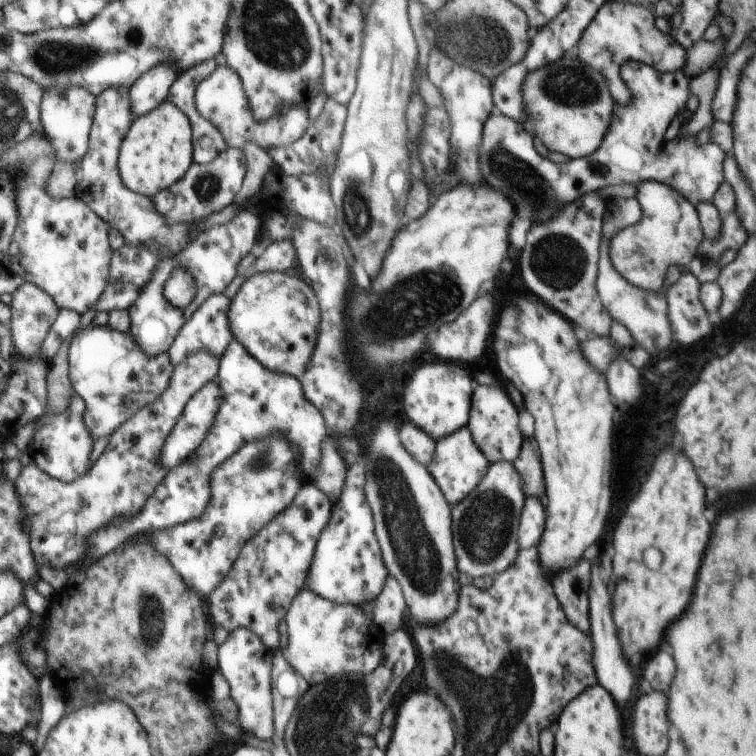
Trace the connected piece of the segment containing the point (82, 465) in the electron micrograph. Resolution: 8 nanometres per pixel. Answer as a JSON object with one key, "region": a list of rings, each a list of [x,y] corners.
{"region":[[[72,394],[70,404],[64,414],[46,414],[44,418],[38,418],[36,432],[32,442],[28,444],[27,453],[34,462],[52,478],[62,482],[74,482],[88,474],[90,468],[90,455],[94,440],[84,424],[85,404],[84,399],[78,394]]]}

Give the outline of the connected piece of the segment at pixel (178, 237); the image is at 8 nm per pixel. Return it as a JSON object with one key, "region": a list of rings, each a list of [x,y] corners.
{"region":[[[130,87],[108,88],[100,94],[100,98],[96,97],[96,126],[91,126],[92,150],[88,152],[88,158],[81,158],[78,166],[76,196],[80,202],[86,203],[102,217],[102,220],[106,220],[112,229],[118,230],[126,244],[132,246],[148,244],[158,252],[160,258],[174,258],[202,234],[203,228],[192,230],[192,223],[166,224],[164,216],[156,212],[152,197],[132,192],[124,186],[119,172],[119,154],[124,136],[134,124],[130,108]]]}

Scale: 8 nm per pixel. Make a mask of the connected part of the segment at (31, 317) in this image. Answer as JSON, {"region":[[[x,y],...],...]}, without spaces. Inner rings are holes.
{"region":[[[28,281],[22,283],[22,286],[11,295],[12,300],[9,307],[11,308],[11,336],[15,354],[24,356],[24,358],[38,358],[38,360],[46,362],[42,358],[40,350],[43,349],[44,338],[54,328],[62,308],[60,308],[59,304],[55,302],[55,299],[47,291],[34,286],[34,284]]]}

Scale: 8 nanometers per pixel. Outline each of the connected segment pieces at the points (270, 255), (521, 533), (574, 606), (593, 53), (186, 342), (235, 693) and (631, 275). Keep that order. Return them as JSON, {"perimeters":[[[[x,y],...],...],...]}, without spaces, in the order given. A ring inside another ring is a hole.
{"perimeters":[[[[290,239],[272,242],[258,258],[255,258],[254,268],[258,273],[286,272],[294,266],[296,257],[296,249]]],[[[534,496],[527,497],[522,508],[520,524],[518,524],[518,546],[520,549],[537,547],[540,544],[546,526],[545,504],[538,502]]],[[[584,556],[576,566],[560,570],[549,580],[566,618],[584,634],[590,634],[591,570],[589,558]]],[[[606,1],[582,32],[582,38],[576,45],[578,60],[588,64],[596,72],[602,72],[612,98],[620,106],[628,106],[632,102],[632,92],[623,77],[624,65],[628,62],[647,64],[658,72],[682,70],[686,64],[687,50],[674,37],[662,33],[654,21],[654,12],[647,6],[627,1]]],[[[214,294],[208,296],[206,302],[202,306],[198,306],[198,310],[190,316],[188,322],[180,328],[176,340],[172,342],[172,346],[168,348],[166,354],[175,367],[180,362],[184,362],[190,354],[196,354],[200,350],[210,352],[212,356],[221,356],[224,354],[226,347],[232,342],[232,330],[230,330],[230,320],[228,320],[228,310],[230,310],[230,299],[228,296],[222,294]]],[[[246,628],[233,630],[226,642],[218,646],[216,670],[226,678],[232,692],[229,698],[236,700],[238,720],[244,732],[258,740],[270,740],[274,736],[274,704],[271,686],[271,670],[275,651],[266,648],[260,638]]],[[[644,182],[636,188],[636,200],[642,208],[641,221],[632,229],[610,240],[610,260],[616,272],[629,284],[645,291],[658,291],[664,284],[669,266],[686,268],[696,258],[696,250],[705,237],[695,206],[661,182]]]]}

